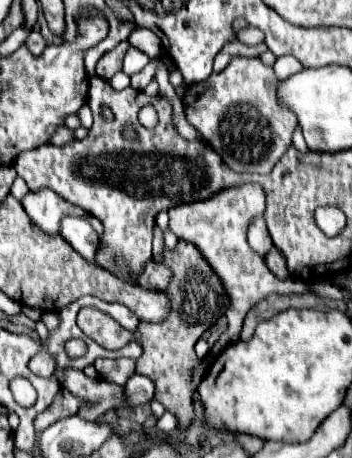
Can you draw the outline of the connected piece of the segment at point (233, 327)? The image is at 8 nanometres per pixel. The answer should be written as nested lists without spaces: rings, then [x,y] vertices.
[[[244,183],[238,187],[224,189],[224,191],[216,193],[212,199],[196,201],[196,203],[184,203],[184,205],[168,209],[170,231],[176,237],[194,243],[202,251],[206,261],[212,265],[216,275],[222,279],[226,293],[230,297],[230,307],[226,311],[228,329],[212,345],[212,357],[216,357],[226,345],[240,339],[242,321],[244,321],[246,313],[258,301],[262,301],[264,297],[268,297],[272,293],[280,293],[280,295],[306,293],[306,285],[302,281],[296,281],[296,279],[284,279],[282,281],[276,275],[272,275],[270,269],[266,267],[264,259],[246,241],[248,225],[258,215],[264,213],[264,205],[266,205],[264,189],[258,183]]]

